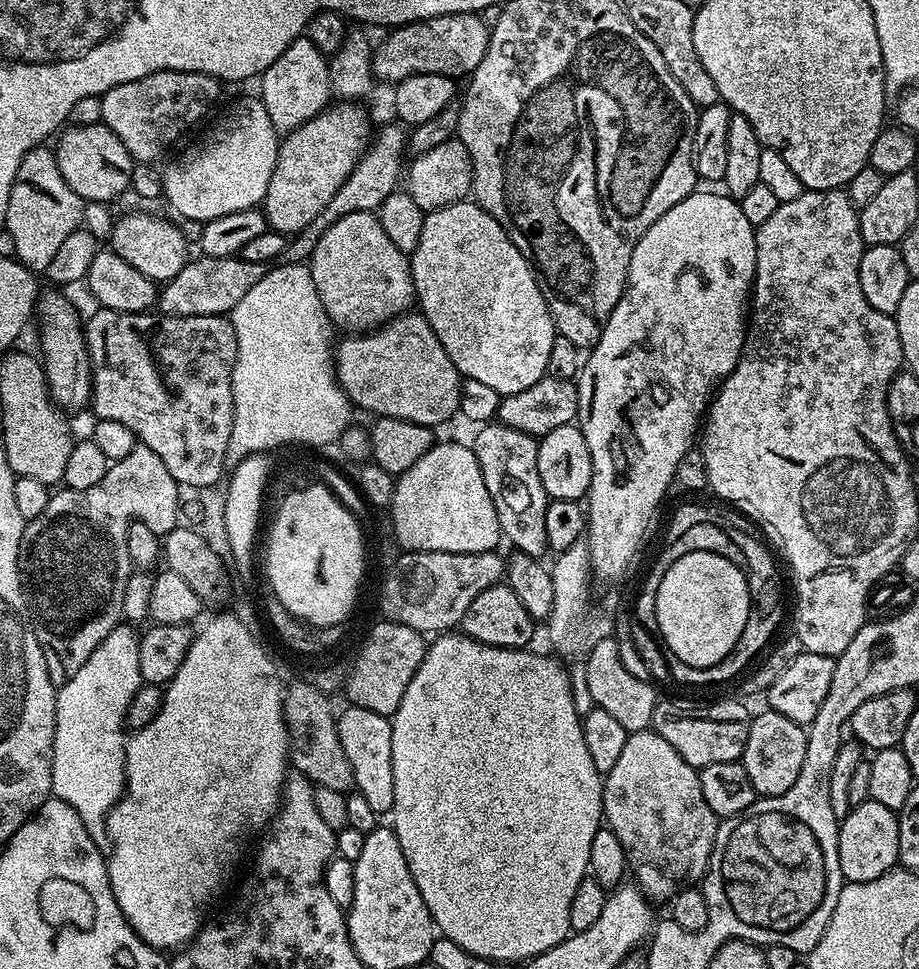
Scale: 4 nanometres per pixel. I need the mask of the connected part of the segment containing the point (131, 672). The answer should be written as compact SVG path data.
M121 626L110 630L106 638L86 658L86 666L74 674L65 684L59 685L56 693L56 729L54 730L54 758L52 759L52 796L74 806L82 826L90 834L94 843L104 850L108 842L108 813L124 795L124 746L126 743L126 717L130 698L141 688L138 670L138 650L140 636L135 627Z

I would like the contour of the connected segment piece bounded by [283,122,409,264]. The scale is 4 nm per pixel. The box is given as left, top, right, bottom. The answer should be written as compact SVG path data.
M391 123L384 124L381 128L379 125L375 129L372 139L368 141L367 150L364 151L358 162L358 166L354 166L354 170L350 170L350 178L346 178L346 182L342 182L342 186L336 191L334 198L330 198L330 202L326 202L326 206L320 211L318 218L314 218L314 222L310 222L310 226L306 226L301 232L295 233L287 241L283 255L283 259L287 263L305 263L311 257L318 238L322 238L325 230L334 222L338 222L338 218L346 218L346 214L376 212L380 204L386 202L390 193L397 191L399 184L396 183L399 180L401 183L402 173L406 168L409 133L399 123Z

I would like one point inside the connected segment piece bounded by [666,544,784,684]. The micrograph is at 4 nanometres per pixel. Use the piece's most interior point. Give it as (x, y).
(766, 598)

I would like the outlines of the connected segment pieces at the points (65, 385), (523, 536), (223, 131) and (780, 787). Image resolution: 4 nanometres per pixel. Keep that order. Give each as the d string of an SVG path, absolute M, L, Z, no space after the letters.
M60 294L41 295L38 314L42 316L40 346L49 395L63 409L84 407L91 401L92 369L84 340L82 318L75 308Z
M489 422L477 432L480 433L470 440L470 447L478 458L494 510L498 510L503 539L509 540L515 551L525 552L527 556L543 557L548 552L546 506L550 498L542 486L542 478L538 478L537 437L499 422Z
M240 100L213 126L209 136L190 145L168 169L163 169L163 199L168 199L177 217L203 222L263 205L270 174L274 174L278 162L280 141L264 101Z
M771 710L755 713L752 716L750 734L746 738L746 746L742 763L750 784L754 786L757 797L786 794L794 782L798 782L798 774L802 770L802 761L806 758L805 725L786 718L786 714L778 714Z

